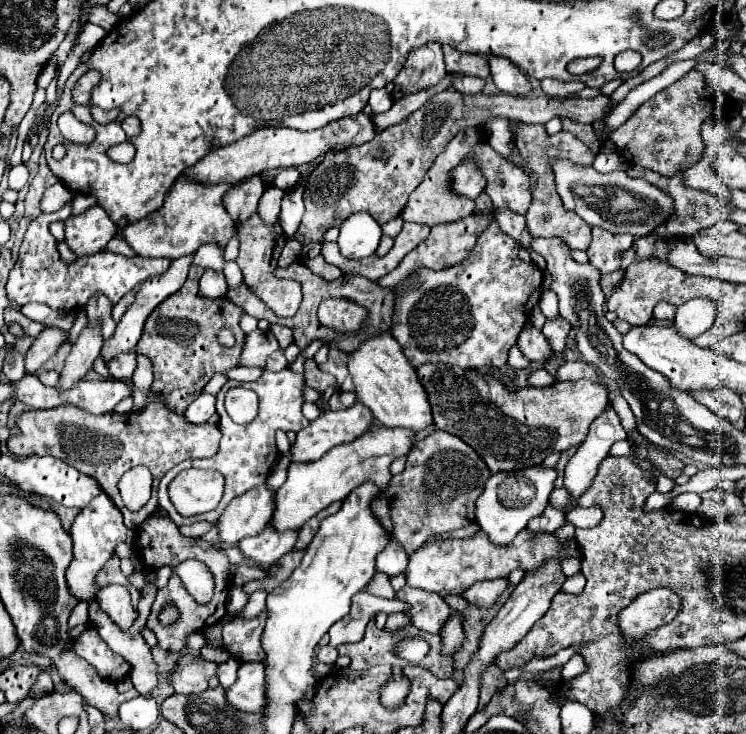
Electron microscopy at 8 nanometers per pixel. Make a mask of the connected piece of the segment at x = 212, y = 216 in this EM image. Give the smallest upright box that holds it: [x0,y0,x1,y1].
[119,177,237,259]

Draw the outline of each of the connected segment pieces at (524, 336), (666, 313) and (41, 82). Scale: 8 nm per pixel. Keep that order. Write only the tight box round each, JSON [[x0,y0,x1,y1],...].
[[517,327,553,361],[653,303,675,319],[37,64,55,89]]

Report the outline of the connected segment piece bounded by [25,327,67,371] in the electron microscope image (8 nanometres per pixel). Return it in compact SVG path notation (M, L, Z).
M47 327L31 345L25 357L25 369L27 371L37 371L45 365L49 357L53 357L59 347L67 341L67 333L59 327Z

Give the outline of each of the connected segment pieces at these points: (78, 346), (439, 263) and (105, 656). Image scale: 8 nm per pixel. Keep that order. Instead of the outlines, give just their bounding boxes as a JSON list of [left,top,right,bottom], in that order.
[[55,323,103,391],[377,215,491,289],[73,623,131,683]]

